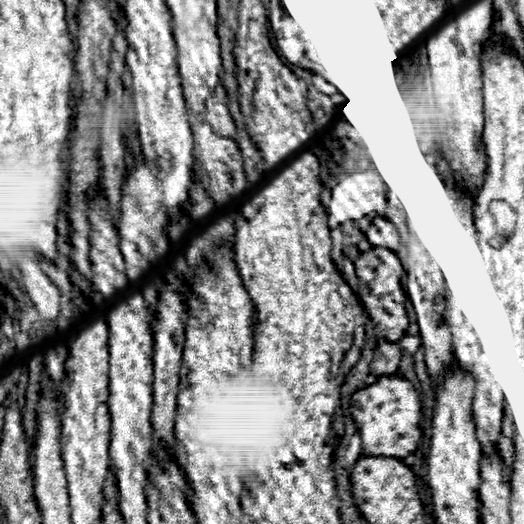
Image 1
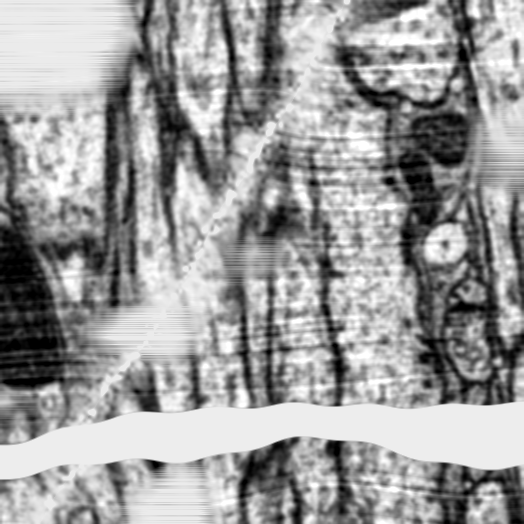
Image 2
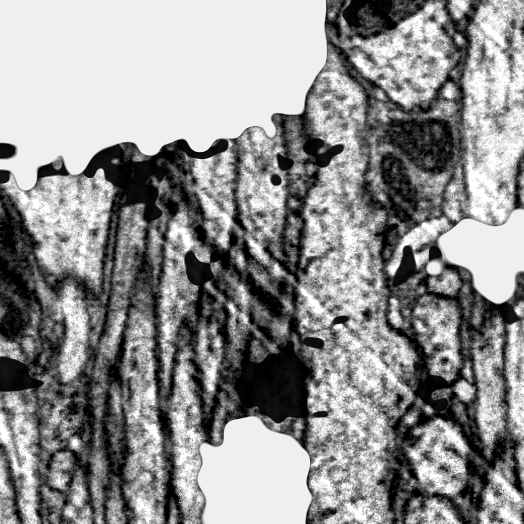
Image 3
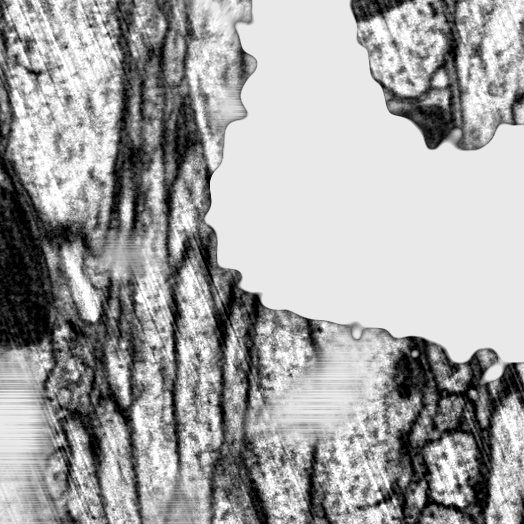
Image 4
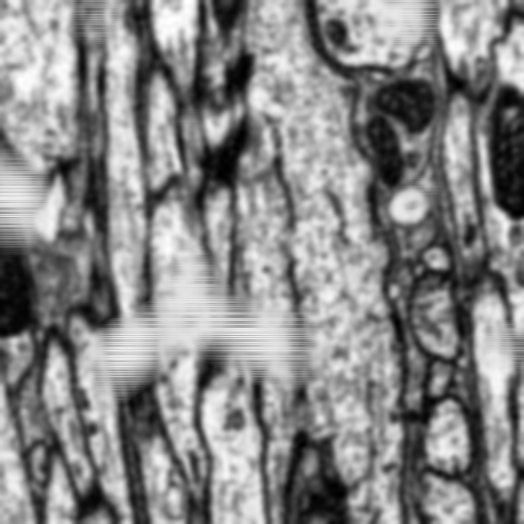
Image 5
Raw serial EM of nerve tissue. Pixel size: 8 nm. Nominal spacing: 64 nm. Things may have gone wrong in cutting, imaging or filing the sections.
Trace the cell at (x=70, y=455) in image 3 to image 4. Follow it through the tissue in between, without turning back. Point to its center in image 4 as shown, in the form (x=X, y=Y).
(x=56, y=475)

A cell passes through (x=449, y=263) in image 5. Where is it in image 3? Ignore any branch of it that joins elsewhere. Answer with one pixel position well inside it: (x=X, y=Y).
(x=446, y=281)

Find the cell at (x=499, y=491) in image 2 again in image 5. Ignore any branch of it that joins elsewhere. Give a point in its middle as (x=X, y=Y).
(x=447, y=444)

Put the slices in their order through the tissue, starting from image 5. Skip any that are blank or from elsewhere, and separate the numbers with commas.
5, 2, 4, 1, 3

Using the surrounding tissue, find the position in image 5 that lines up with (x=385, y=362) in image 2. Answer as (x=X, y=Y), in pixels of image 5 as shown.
(x=348, y=334)

